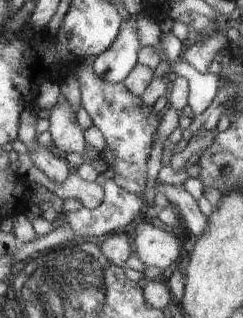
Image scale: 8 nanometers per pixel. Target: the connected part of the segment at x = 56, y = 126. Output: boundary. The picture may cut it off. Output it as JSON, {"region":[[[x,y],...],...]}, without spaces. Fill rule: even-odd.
{"region":[[[61,95],[58,102],[53,101],[47,117],[50,122],[48,131],[54,144],[53,156],[67,161],[65,158],[67,154],[77,152],[86,154],[90,162],[98,160],[97,153],[87,153],[83,139],[85,128],[77,122],[73,108],[64,96]]]}

